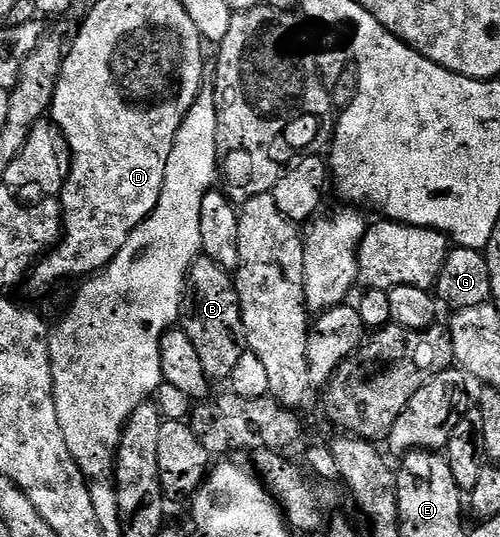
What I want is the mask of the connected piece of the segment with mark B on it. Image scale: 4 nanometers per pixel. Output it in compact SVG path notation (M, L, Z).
M198 256L189 269L189 276L185 278L185 299L181 302L179 325L185 330L191 343L195 343L205 373L211 379L232 378L235 363L239 363L239 359L243 359L247 352L243 315L230 270L224 269L211 257Z

